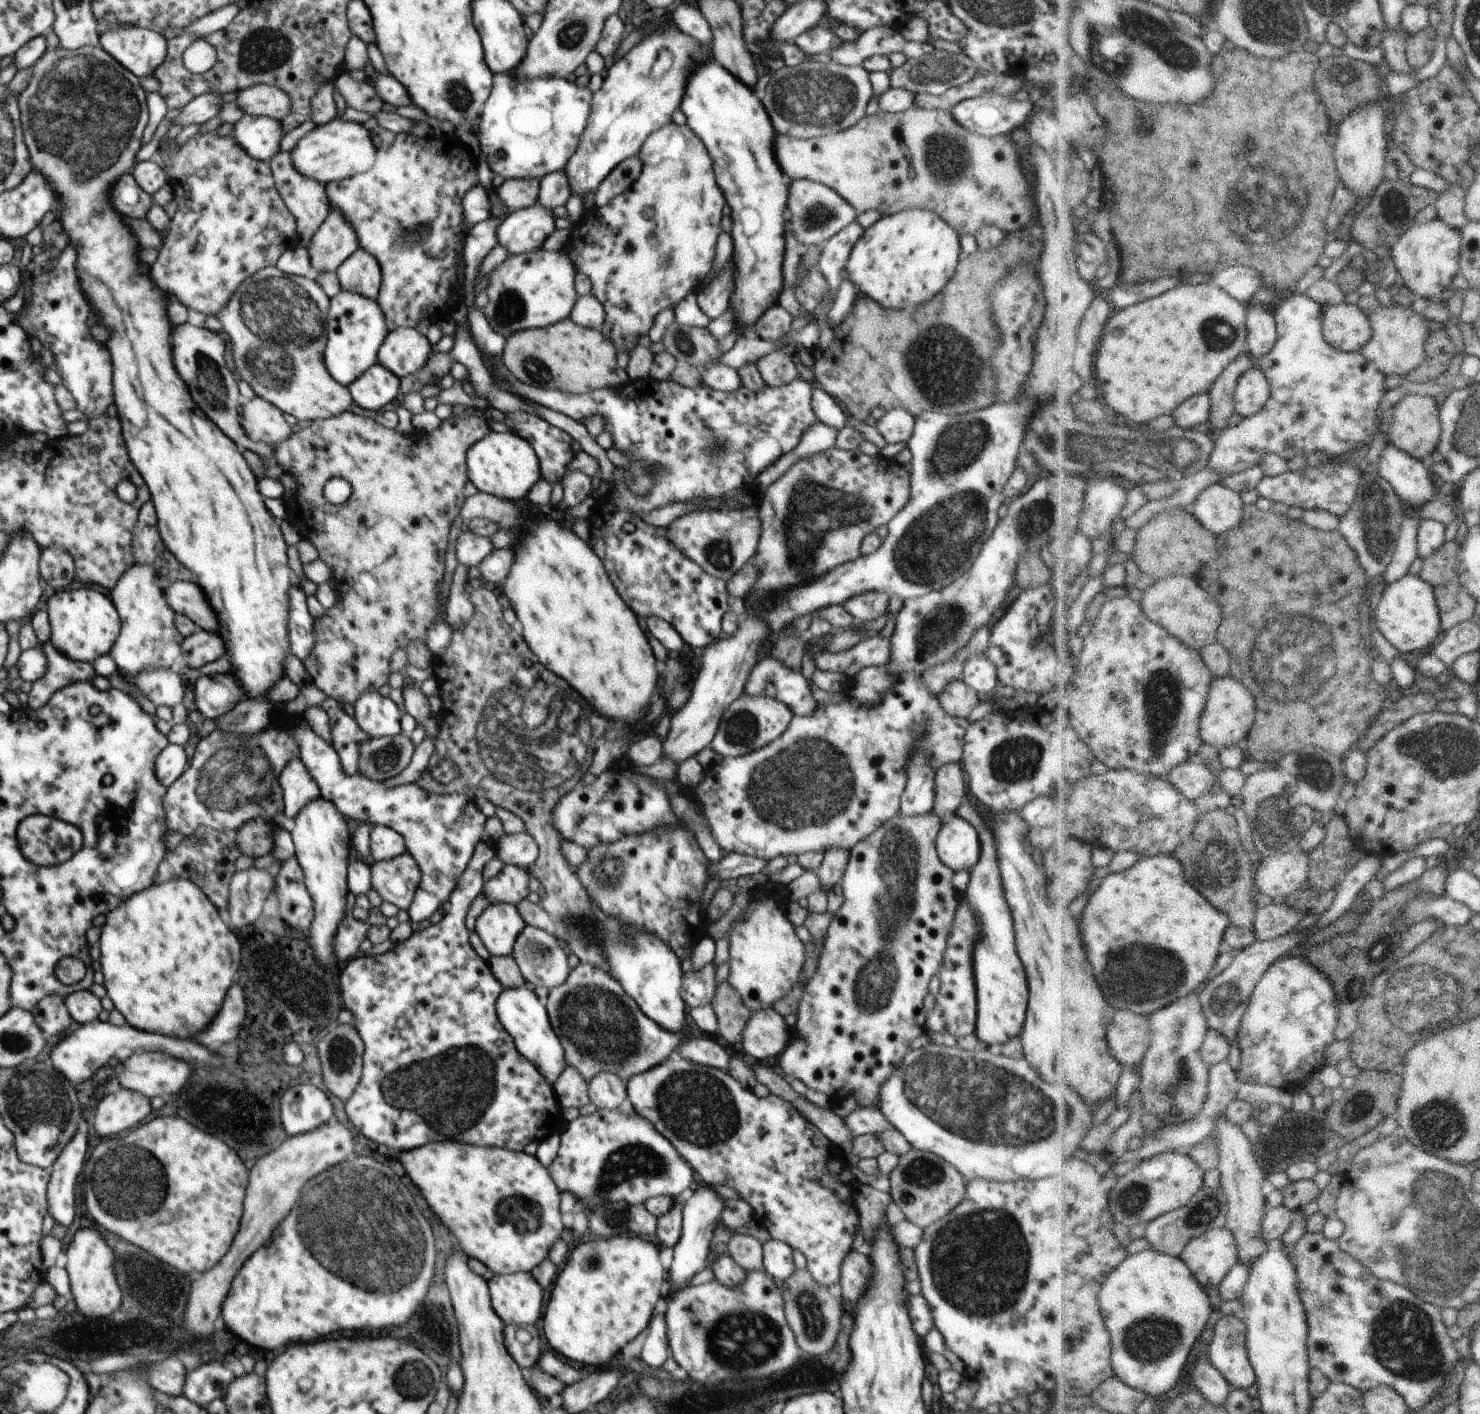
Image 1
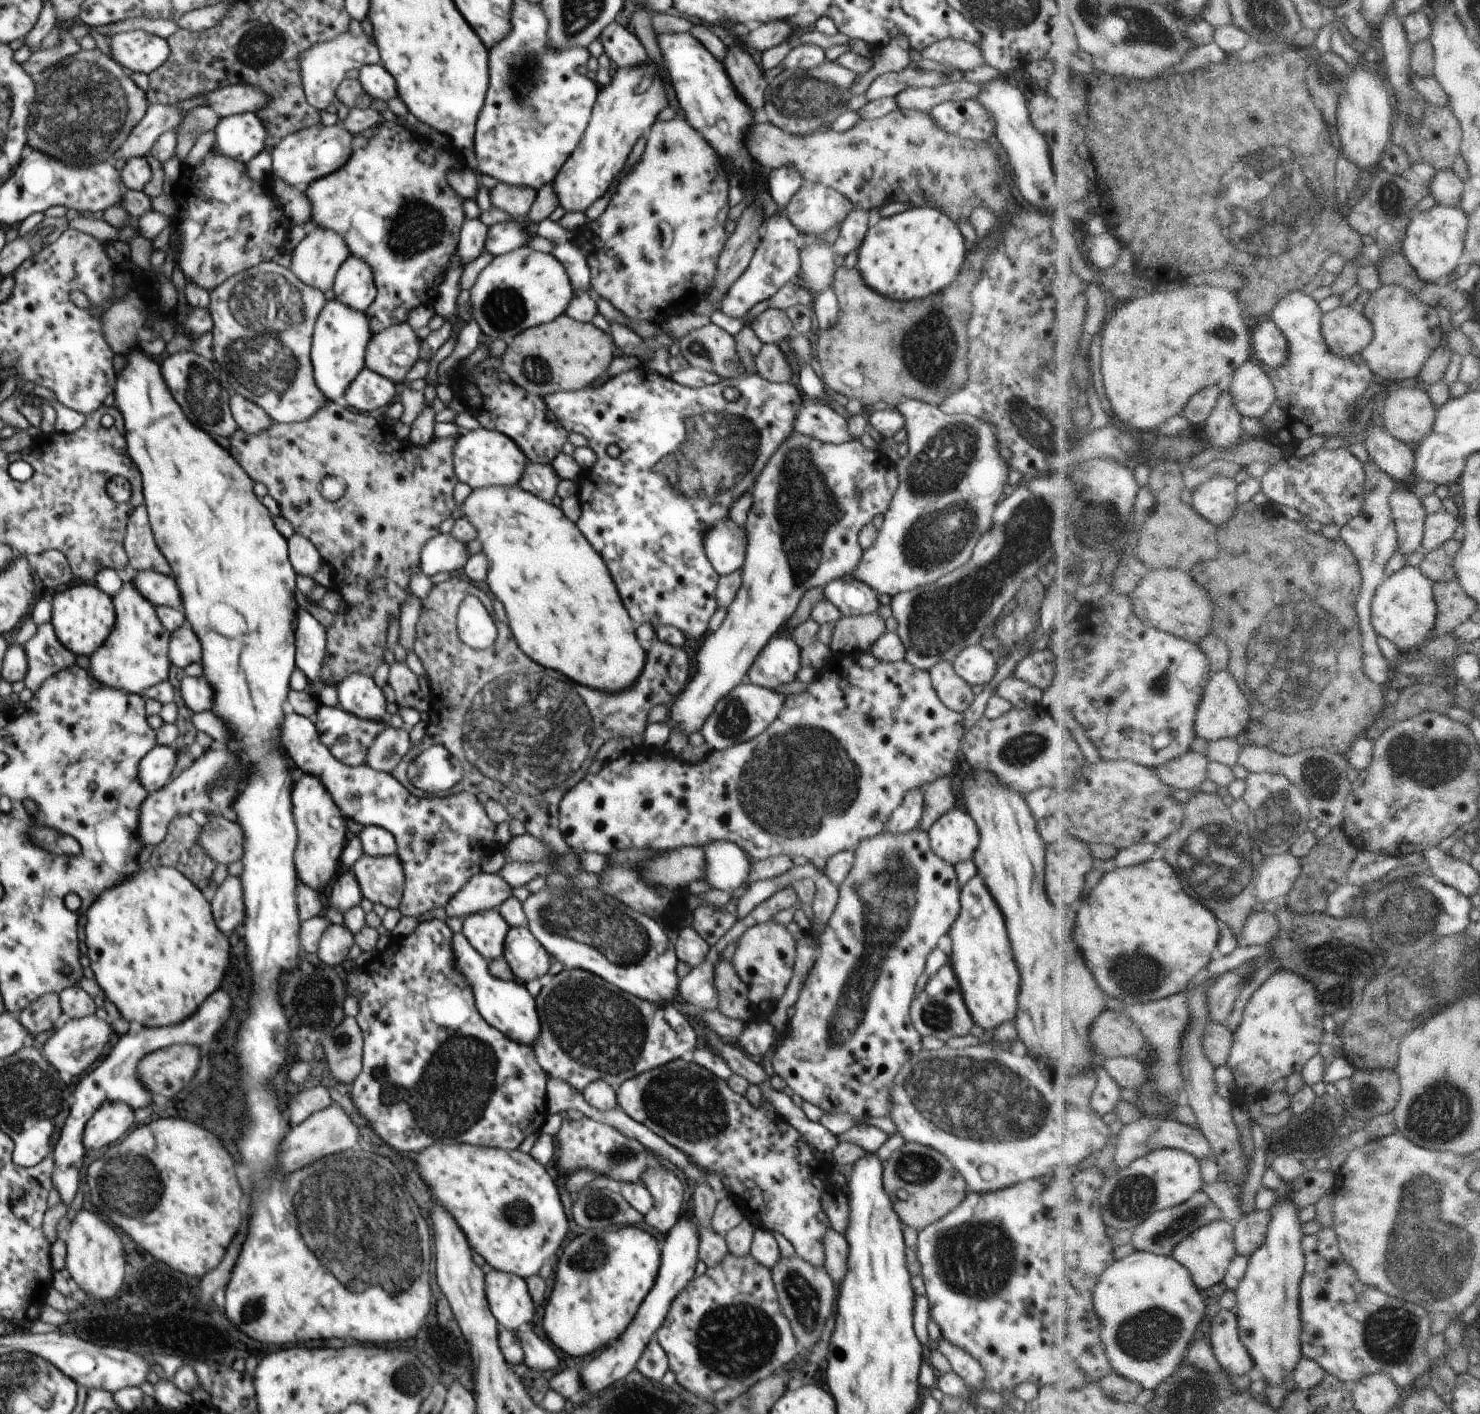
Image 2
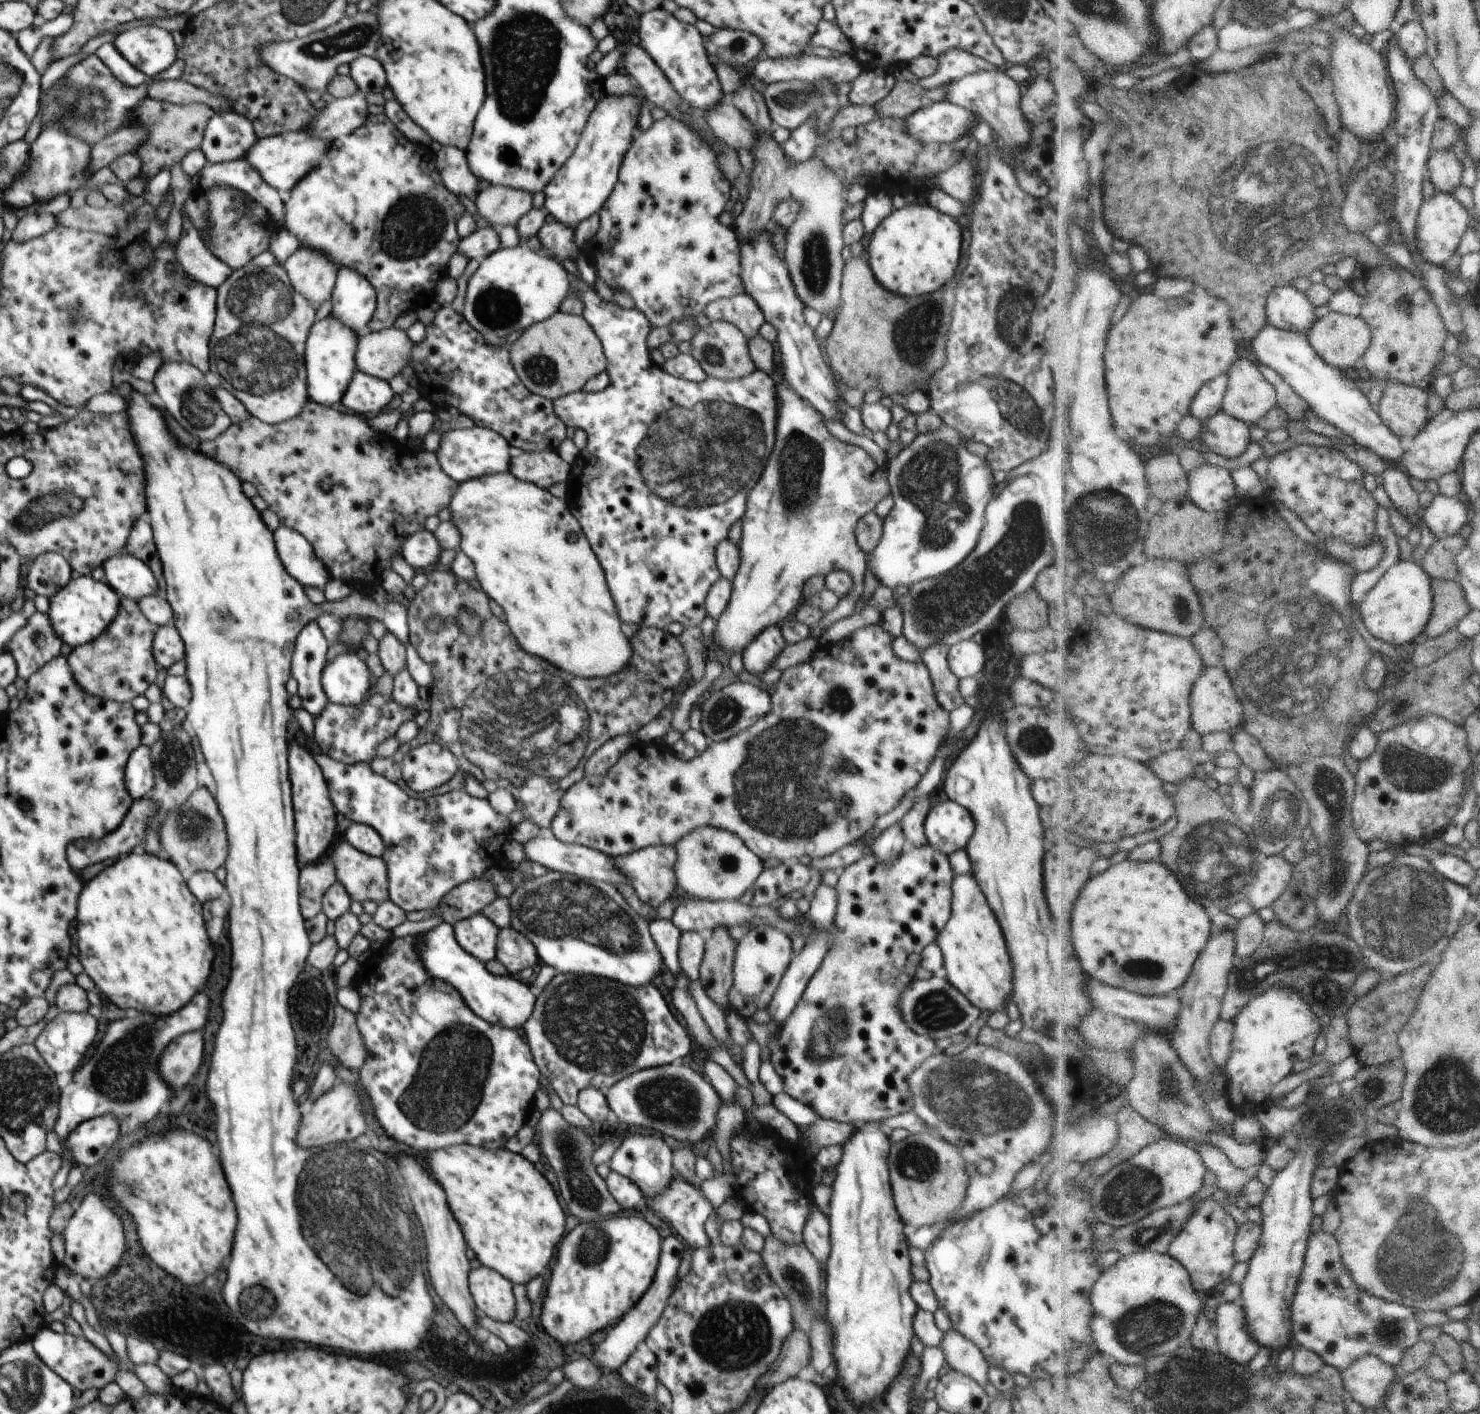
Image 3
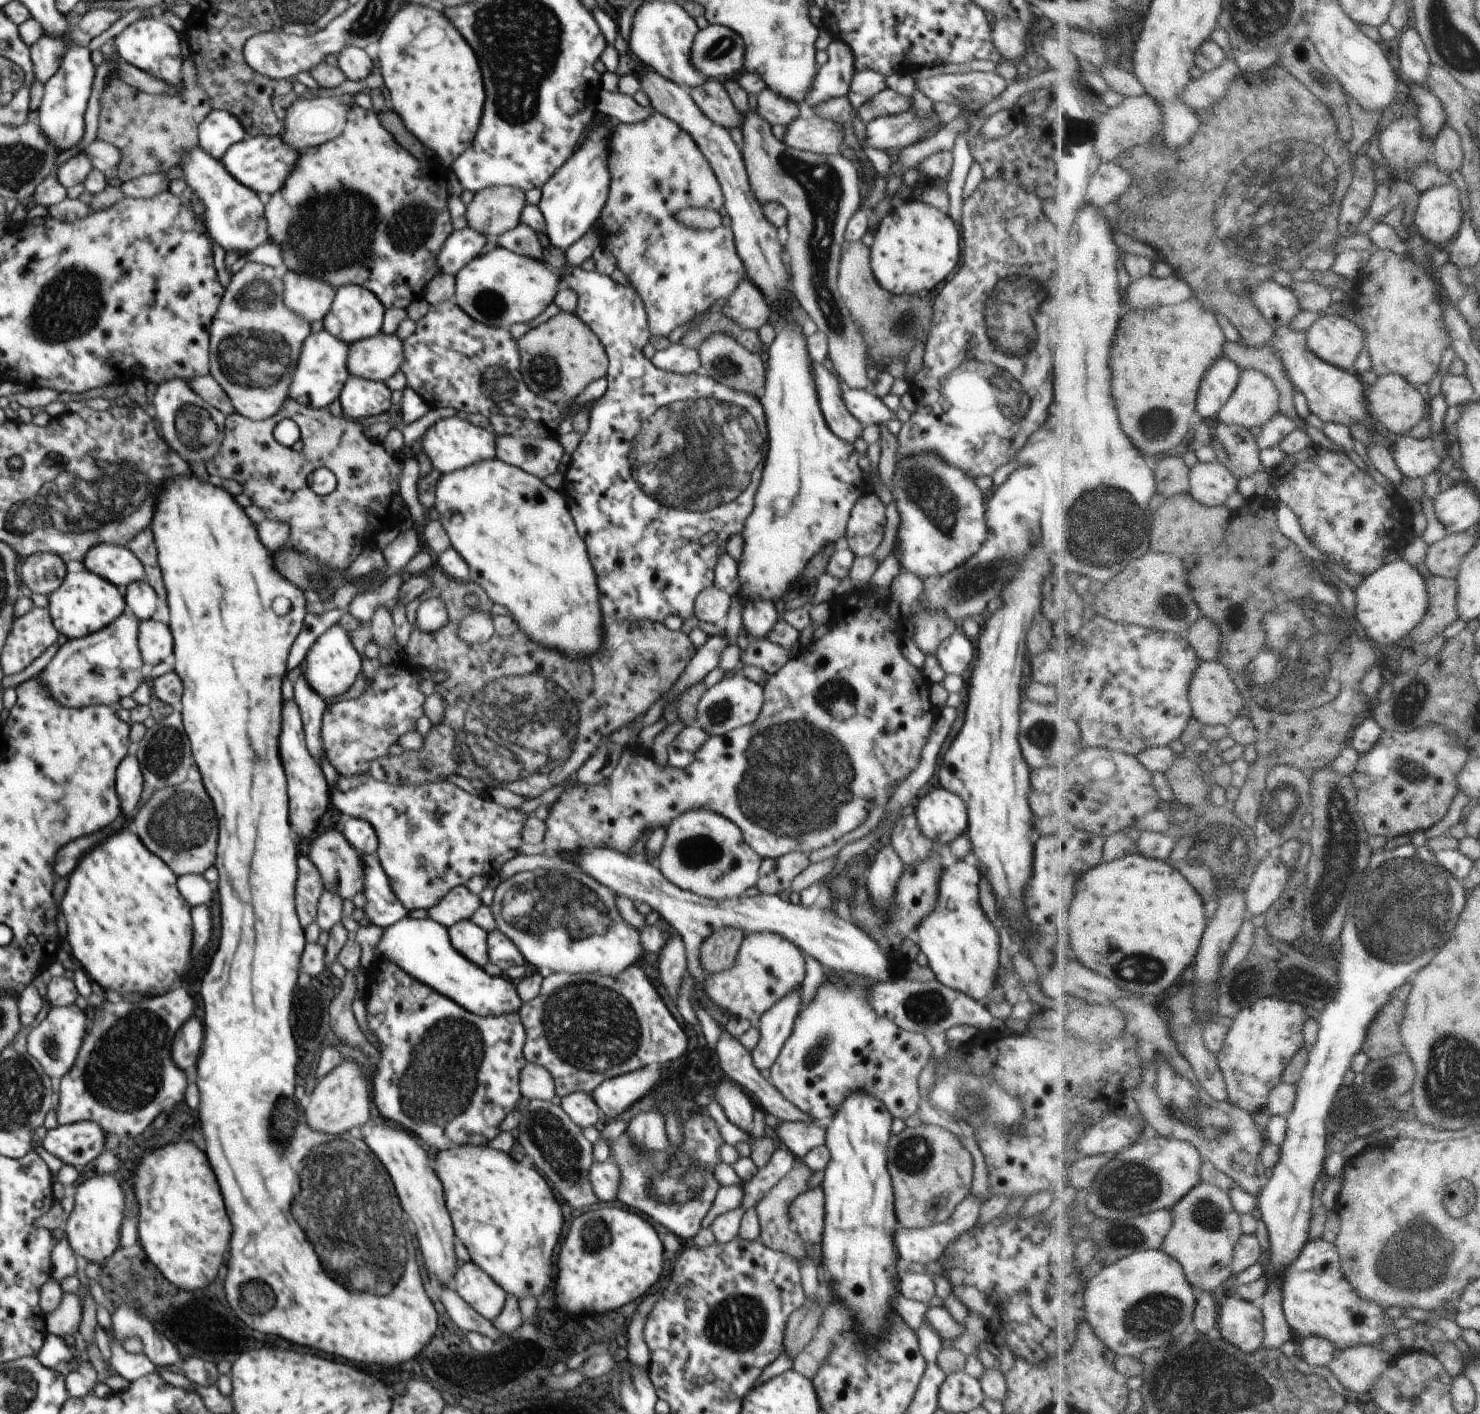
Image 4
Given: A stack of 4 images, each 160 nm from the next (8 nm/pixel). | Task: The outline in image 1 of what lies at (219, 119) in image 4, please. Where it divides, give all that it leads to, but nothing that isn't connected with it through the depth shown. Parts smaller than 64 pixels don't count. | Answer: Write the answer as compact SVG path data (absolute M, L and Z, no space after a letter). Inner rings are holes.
M246 114L234 125L232 136L252 158L268 162L280 152L280 140L285 132L279 120Z

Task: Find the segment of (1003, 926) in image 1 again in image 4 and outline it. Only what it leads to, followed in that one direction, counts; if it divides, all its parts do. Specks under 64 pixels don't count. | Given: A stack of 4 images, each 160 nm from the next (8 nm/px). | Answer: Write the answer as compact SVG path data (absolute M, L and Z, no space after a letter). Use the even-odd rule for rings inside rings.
M964 861L944 868L935 911L919 924L915 940L928 958L928 966L934 971L936 979L944 986L982 1003L997 990L1000 945L997 927L992 925L980 905L980 881L979 868Z

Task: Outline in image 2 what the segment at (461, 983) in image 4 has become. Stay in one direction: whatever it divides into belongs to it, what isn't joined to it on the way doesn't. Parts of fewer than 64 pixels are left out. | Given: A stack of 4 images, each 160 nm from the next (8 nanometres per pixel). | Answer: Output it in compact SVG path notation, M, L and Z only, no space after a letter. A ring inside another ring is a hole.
M462 931L453 934L452 942L455 965L470 982L476 1006L482 1018L510 1040L531 1047L538 1043L541 1031L540 1017L536 1010L535 998L526 989L526 984L518 980L503 981L492 976L489 971L489 962L470 944Z

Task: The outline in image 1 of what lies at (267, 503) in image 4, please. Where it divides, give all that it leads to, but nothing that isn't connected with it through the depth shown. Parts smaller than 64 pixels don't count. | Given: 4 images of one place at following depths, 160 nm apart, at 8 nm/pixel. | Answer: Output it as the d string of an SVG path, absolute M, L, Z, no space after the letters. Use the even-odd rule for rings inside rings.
M352 411L342 412L338 416L330 417L320 420L312 420L307 424L299 425L294 429L290 438L284 440L284 442L278 442L278 444L272 444L272 448L276 450L274 452L274 458L262 458L264 466L266 466L267 476L274 478L274 480L280 480L286 488L286 494L288 490L292 490L294 486L300 488L300 494L304 498L302 506L300 506L300 532L308 538L308 540L316 547L319 552L319 558L322 562L326 562L332 570L332 582L336 588L338 588L338 595L340 602L336 606L326 611L326 614L322 618L314 621L314 628L316 628L316 634L314 634L314 646L312 646L312 652L310 656L303 660L304 666L311 677L311 683L315 684L316 688L319 688L326 694L326 696L336 699L339 702L348 702L348 704L354 704L364 692L368 690L380 690L384 684L388 683L388 677L390 675L390 658L396 650L400 648L405 649L412 640L426 640L426 632L428 628L438 622L438 620L445 620L445 614L440 614L440 606L442 606L442 600L438 598L440 594L440 584L444 580L444 561L446 558L446 547L448 546L448 534L450 528L452 528L452 522L456 520L464 501L464 485L468 482L468 470L466 470L466 452L472 444L476 444L478 440L482 440L484 436L490 434L491 429L489 427L490 420L488 416L472 415L469 418L456 417L448 418L442 421L442 424L431 432L423 432L421 435L408 435L405 436L400 432L396 432L394 429L386 428L381 424L378 424L376 420L370 417L364 417L355 414ZM340 477L348 481L348 484L352 486L352 496L348 498L346 505L335 505L328 502L322 494L322 488L324 484L330 480L330 478Z

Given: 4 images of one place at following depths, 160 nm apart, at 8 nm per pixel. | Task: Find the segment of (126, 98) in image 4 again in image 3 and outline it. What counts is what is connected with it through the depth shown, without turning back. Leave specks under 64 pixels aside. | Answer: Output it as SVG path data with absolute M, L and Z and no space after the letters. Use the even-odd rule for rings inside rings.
M150 97L137 107L126 125L142 125L149 130L147 141L135 153L141 161L141 174L138 177L151 179L164 167L170 167L181 160L202 142L209 120L216 113L204 103L175 105L168 101L159 101Z

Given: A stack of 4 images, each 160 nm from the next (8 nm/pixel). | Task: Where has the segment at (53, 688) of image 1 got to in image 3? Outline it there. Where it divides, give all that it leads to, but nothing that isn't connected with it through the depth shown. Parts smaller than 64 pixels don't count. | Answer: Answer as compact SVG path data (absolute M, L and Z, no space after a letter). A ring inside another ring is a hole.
M34 613L7 644L17 664L17 673L28 680L48 661L60 656L62 640L55 633L50 617Z

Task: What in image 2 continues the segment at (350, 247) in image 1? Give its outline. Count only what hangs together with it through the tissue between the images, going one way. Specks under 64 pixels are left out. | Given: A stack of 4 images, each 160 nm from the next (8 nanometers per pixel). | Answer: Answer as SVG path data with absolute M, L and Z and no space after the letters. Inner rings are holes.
M320 225L308 228L306 236L295 246L290 270L303 282L321 291L333 288L336 273L351 255L347 242L337 232Z

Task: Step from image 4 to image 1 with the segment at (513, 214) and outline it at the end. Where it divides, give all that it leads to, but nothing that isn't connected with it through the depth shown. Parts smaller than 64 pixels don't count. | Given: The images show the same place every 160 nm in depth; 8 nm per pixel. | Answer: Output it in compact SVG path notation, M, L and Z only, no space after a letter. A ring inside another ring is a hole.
M506 179L495 188L501 202L511 211L525 209L539 200L539 184L541 179Z

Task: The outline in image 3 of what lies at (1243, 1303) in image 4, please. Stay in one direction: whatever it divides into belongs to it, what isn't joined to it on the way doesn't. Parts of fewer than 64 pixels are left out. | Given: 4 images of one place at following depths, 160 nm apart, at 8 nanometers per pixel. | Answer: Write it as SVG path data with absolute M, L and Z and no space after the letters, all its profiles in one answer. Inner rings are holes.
M1222 1302L1214 1322L1220 1352L1241 1365L1248 1365L1260 1354L1262 1345L1247 1330L1247 1312L1242 1303Z

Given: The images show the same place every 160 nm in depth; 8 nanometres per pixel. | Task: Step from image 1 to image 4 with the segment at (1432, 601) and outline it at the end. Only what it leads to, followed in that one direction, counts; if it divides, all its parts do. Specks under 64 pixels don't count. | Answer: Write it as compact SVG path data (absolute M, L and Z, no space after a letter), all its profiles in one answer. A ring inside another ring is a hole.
M1406 560L1388 563L1357 588L1358 620L1368 636L1382 644L1398 644L1415 631L1431 610L1431 594L1422 572Z

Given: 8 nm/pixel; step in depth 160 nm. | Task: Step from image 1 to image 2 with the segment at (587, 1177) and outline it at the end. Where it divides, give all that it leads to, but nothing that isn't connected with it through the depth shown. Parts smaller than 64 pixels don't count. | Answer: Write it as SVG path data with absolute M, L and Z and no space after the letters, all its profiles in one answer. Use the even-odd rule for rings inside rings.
M586 1115L580 1120L563 1117L562 1126L554 1137L560 1143L558 1170L564 1174L592 1170L598 1176L608 1177L618 1183L642 1183L640 1180L647 1169L659 1164L637 1139L626 1137L617 1128Z

